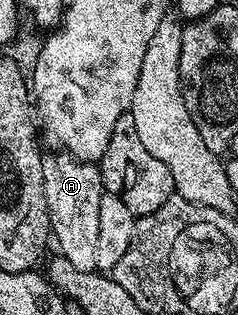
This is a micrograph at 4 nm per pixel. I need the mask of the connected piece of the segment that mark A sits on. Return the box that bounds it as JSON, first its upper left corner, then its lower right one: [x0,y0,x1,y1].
[43,152,105,272]

